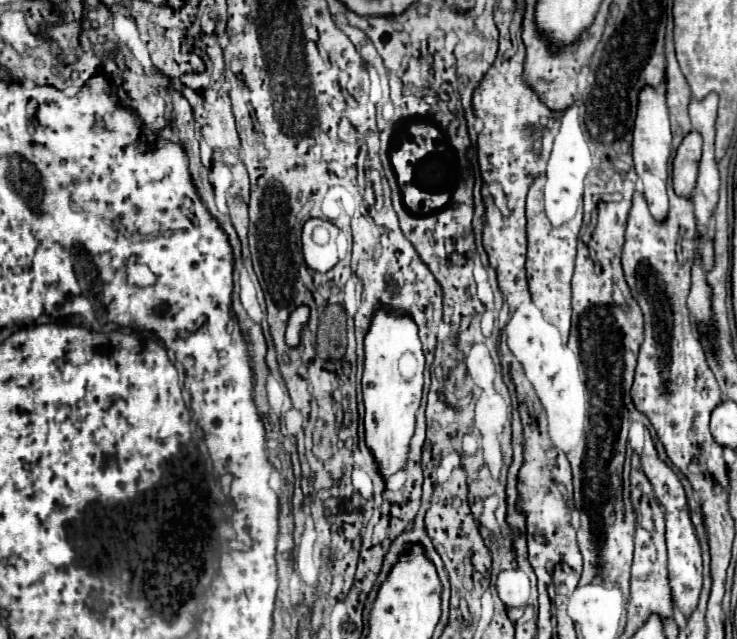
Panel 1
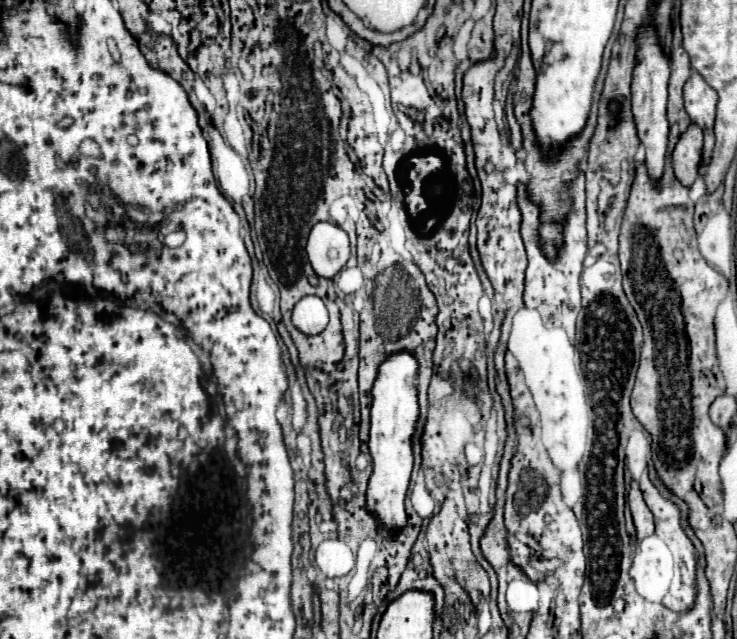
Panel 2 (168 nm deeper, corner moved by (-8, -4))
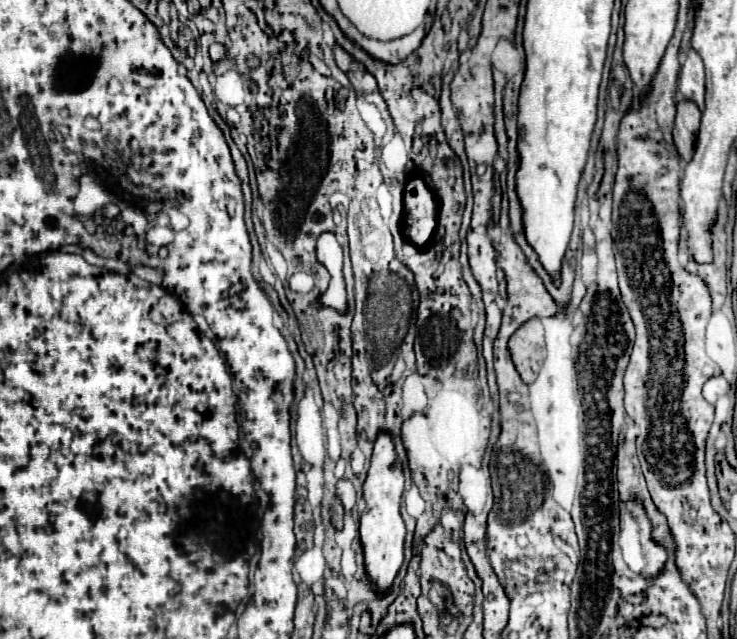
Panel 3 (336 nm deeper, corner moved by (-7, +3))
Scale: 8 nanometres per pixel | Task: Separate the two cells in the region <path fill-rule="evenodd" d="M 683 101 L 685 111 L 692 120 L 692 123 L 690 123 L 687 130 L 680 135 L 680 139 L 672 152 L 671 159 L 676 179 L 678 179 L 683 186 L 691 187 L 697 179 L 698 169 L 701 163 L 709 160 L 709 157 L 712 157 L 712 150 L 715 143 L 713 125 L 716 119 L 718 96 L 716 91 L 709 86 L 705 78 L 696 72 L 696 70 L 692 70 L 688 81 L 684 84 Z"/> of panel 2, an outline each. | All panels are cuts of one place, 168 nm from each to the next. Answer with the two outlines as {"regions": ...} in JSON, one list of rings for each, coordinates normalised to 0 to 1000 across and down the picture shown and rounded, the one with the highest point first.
{"regions":[[[[944,110],[938,111],[927,139],[928,169],[940,194],[950,197],[954,205],[954,252],[966,246],[970,213],[967,196],[972,186],[974,150],[962,135],[957,122]]],[[[936,192],[923,211],[912,238],[912,258],[917,280],[927,291],[938,293],[947,275],[947,264],[954,255],[954,205],[950,197]]]]}

